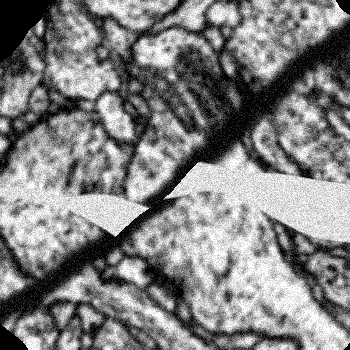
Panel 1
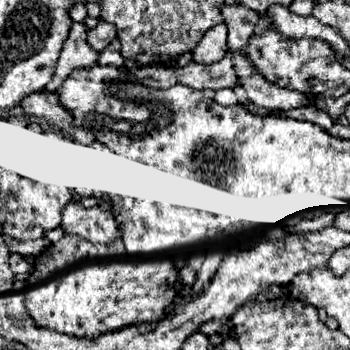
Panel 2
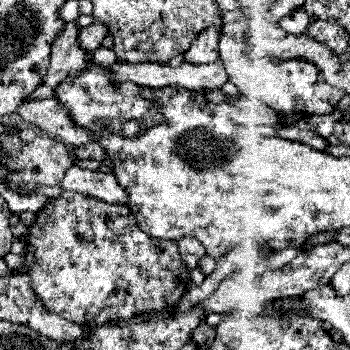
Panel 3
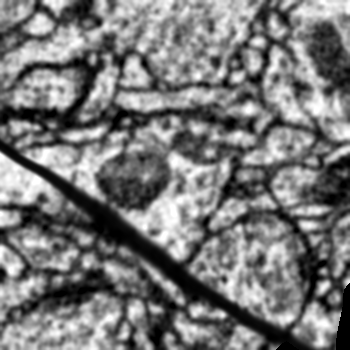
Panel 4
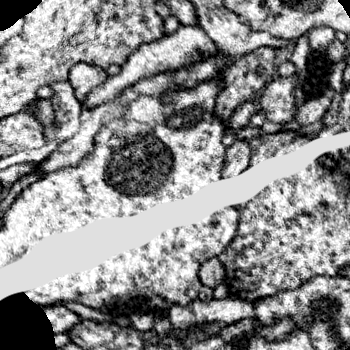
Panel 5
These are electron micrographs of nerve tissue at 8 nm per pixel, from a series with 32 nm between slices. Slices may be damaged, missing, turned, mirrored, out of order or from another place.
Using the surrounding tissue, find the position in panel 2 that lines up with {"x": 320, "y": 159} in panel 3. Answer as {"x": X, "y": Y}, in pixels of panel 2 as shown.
{"x": 331, "y": 140}

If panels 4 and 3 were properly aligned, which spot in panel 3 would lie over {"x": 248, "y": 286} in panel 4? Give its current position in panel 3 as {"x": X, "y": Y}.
{"x": 90, "y": 262}

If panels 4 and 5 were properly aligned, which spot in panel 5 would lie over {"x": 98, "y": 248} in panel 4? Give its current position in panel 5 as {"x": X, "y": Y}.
{"x": 155, "y": 324}

